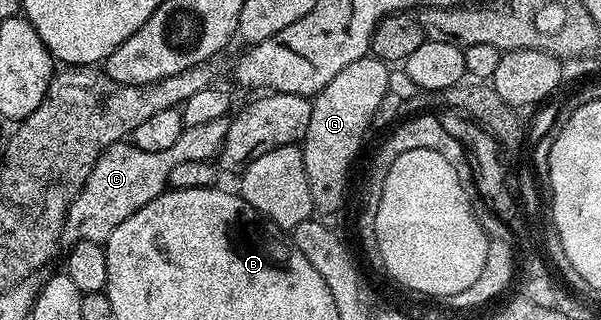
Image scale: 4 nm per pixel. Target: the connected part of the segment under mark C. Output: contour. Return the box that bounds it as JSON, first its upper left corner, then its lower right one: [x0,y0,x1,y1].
[62,116,231,245]

